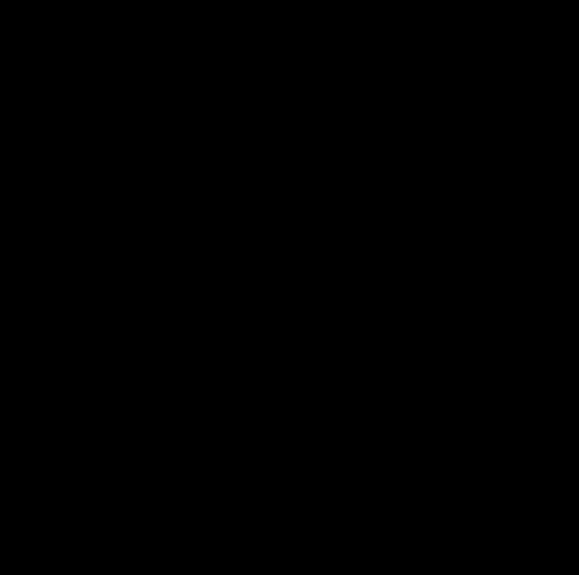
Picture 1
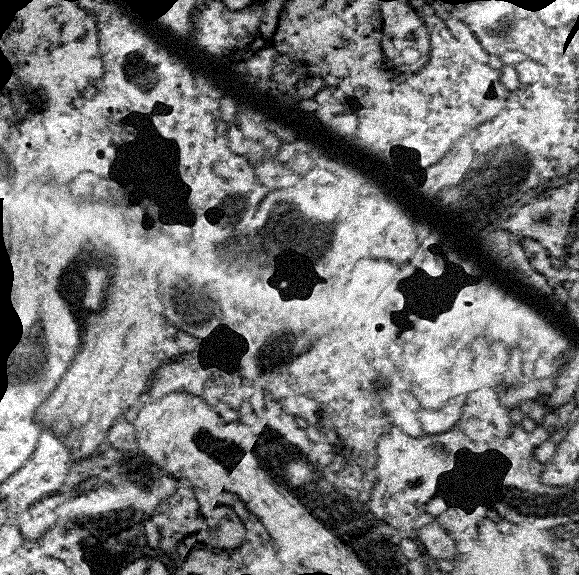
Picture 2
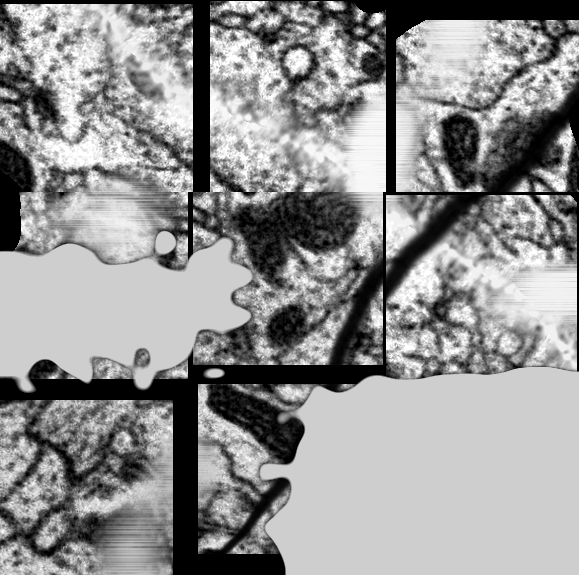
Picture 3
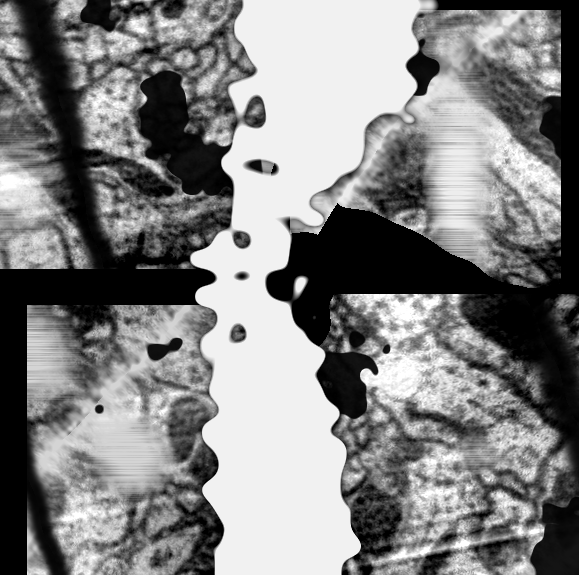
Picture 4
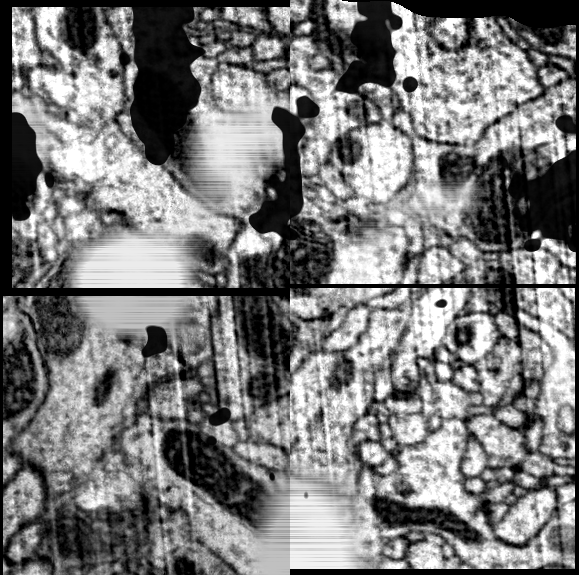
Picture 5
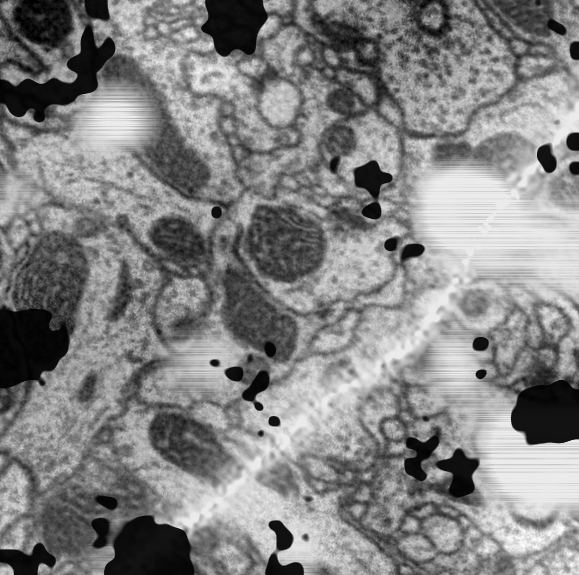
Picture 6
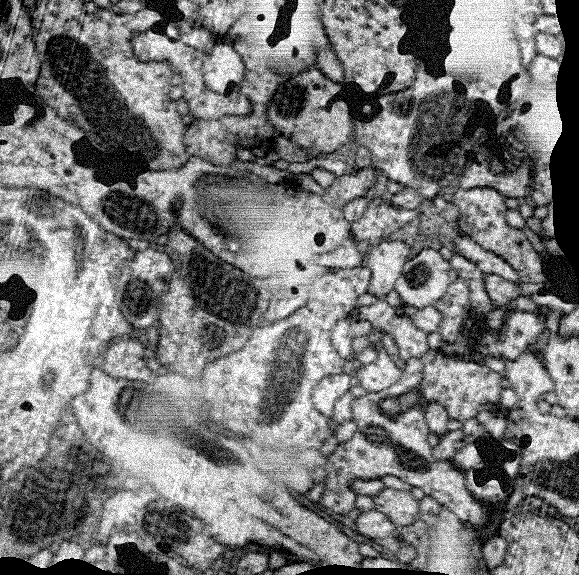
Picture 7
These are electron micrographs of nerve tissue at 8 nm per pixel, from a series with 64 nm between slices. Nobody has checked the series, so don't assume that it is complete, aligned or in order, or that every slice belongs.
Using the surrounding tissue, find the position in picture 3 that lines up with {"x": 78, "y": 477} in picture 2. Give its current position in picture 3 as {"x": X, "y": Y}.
{"x": 85, "y": 483}

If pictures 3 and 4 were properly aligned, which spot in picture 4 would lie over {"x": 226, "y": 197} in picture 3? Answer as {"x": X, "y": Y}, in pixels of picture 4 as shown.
{"x": 552, "y": 462}

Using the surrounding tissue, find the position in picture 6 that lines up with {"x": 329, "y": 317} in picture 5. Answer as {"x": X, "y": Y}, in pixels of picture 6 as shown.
{"x": 324, "y": 313}

